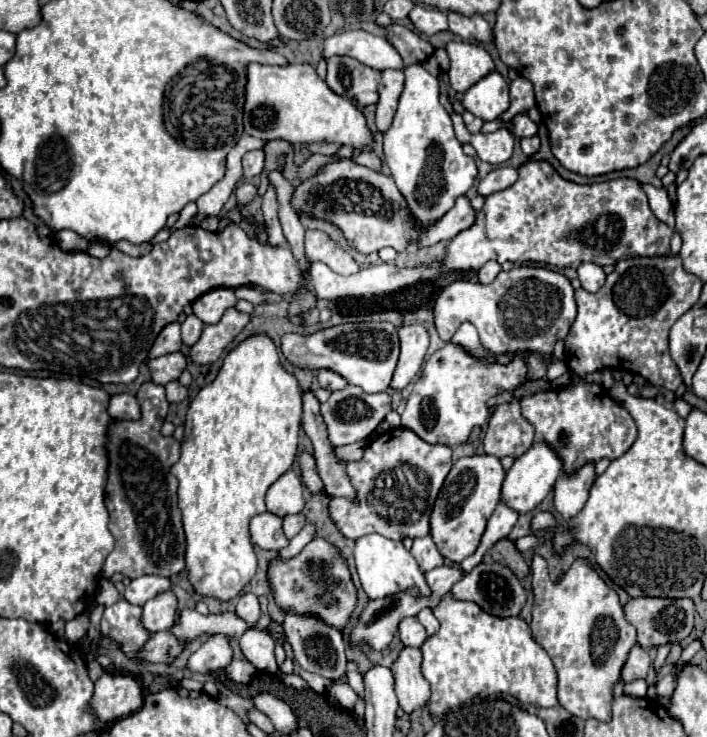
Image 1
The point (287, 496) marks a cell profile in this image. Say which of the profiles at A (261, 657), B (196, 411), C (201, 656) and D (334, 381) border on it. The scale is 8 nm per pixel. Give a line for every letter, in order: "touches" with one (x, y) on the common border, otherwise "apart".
A: apart
B: touches (271, 484)
C: apart
D: apart

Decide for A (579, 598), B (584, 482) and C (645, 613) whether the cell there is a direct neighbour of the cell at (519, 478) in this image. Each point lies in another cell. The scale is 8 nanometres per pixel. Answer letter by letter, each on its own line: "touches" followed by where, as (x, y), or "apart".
A: apart
B: touches (555, 481)
C: apart

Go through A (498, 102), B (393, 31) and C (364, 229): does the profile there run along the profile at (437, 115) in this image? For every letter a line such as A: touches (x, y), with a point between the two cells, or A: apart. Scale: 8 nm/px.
A: apart
B: touches (414, 63)
C: touches (410, 206)

